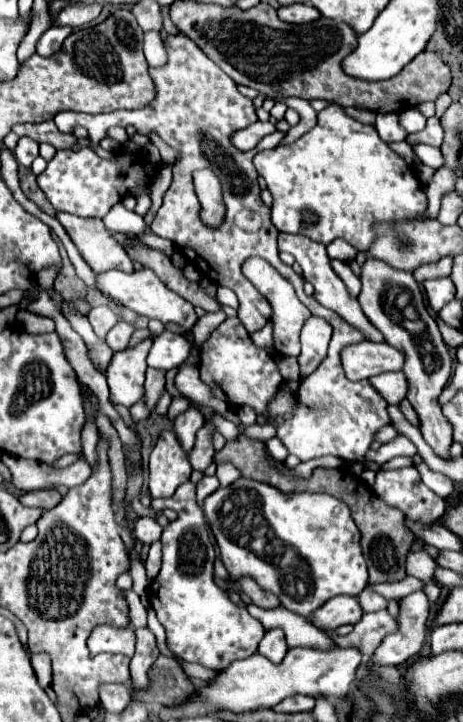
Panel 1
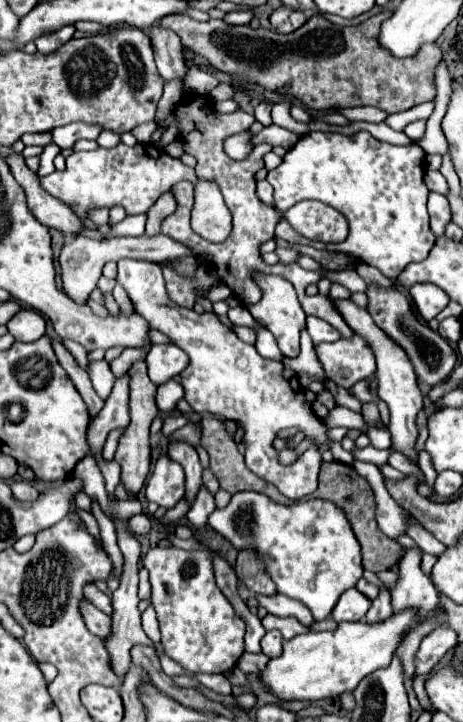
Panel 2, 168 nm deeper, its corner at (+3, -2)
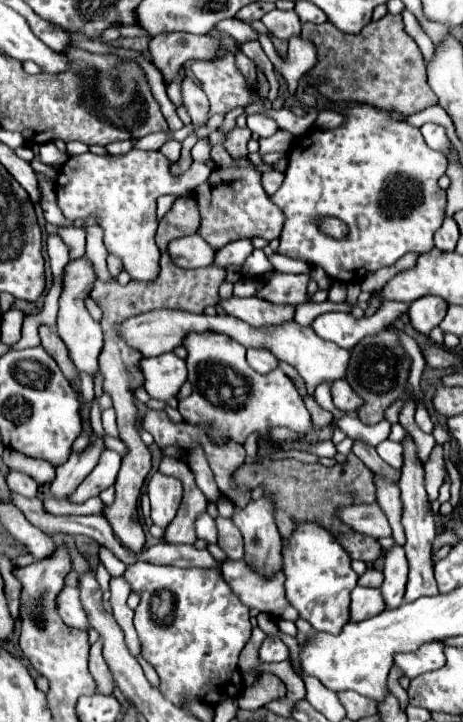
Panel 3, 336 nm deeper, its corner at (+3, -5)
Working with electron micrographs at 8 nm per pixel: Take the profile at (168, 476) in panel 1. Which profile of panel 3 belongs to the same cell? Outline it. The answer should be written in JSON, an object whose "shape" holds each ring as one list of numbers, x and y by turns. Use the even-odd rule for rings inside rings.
{"shape":[[154,473,148,481,148,495,152,505,152,521,158,527,168,527,182,501,182,483,176,477]]}

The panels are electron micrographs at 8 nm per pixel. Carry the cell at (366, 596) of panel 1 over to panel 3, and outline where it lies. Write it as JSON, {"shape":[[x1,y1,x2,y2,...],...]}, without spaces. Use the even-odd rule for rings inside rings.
{"shape":[[366,569,366,573,358,579,360,587,380,587,384,575,380,569]]}

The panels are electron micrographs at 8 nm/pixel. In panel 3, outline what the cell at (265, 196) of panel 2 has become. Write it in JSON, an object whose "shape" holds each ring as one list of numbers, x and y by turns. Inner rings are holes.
{"shape":[[268,169,266,173,262,173,262,179,260,179,260,183,262,183,262,187,264,187,264,191,268,195,272,195,274,191,278,191,280,185,282,185,282,181,284,181,284,173,276,171,276,169]]}

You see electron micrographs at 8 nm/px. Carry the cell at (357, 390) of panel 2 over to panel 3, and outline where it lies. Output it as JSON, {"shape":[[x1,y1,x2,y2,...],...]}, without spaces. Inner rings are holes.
{"shape":[[344,379,332,383,332,401,342,411,354,411,360,407,360,397,352,391,352,387,348,387,348,383,344,383]]}

